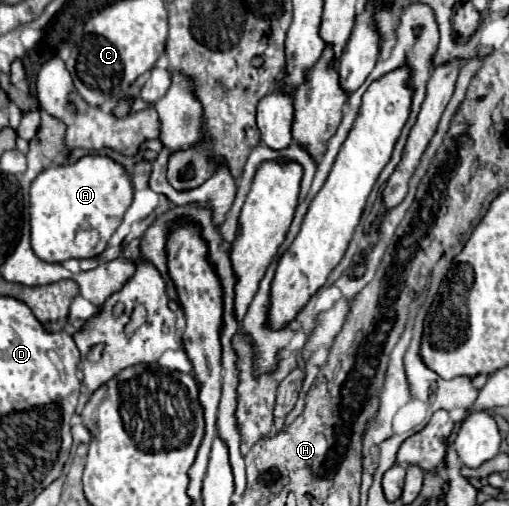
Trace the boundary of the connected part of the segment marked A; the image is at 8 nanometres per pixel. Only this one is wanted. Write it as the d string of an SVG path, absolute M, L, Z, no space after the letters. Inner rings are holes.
M83 157L77 163L63 167L49 167L37 175L30 187L30 239L33 251L39 259L61 263L65 259L91 259L105 251L107 241L119 227L127 207L133 199L133 187L129 175L119 163L109 157Z

